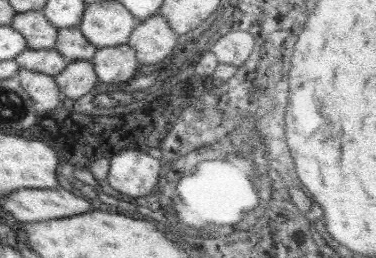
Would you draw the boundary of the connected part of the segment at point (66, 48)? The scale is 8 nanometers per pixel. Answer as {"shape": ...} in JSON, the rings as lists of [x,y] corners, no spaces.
{"shape":[[[78,27],[57,29],[57,43],[53,48],[70,62],[75,60],[91,61],[96,47],[81,33]]]}

